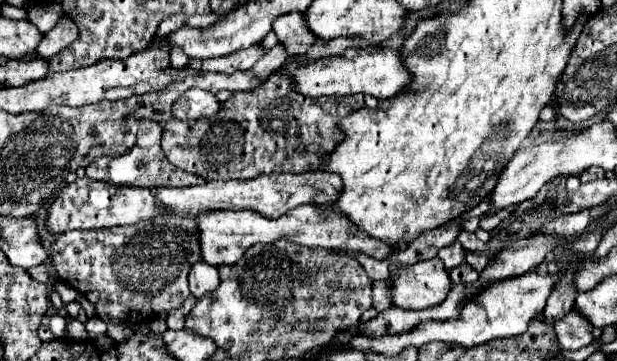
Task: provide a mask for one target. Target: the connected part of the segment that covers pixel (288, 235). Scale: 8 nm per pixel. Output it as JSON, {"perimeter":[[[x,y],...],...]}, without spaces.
{"perimeter":[[[299,205],[285,213],[279,219],[267,219],[251,209],[241,211],[211,211],[203,213],[199,219],[199,233],[201,233],[201,251],[205,263],[219,267],[219,265],[233,265],[237,263],[243,253],[255,243],[273,243],[277,239],[287,239],[307,247],[323,247],[323,249],[353,249],[371,255],[373,259],[383,259],[391,253],[387,245],[379,245],[379,241],[371,241],[371,237],[363,237],[363,233],[355,233],[349,221],[343,221],[339,213],[327,213],[325,207],[315,209],[315,205]]]}

